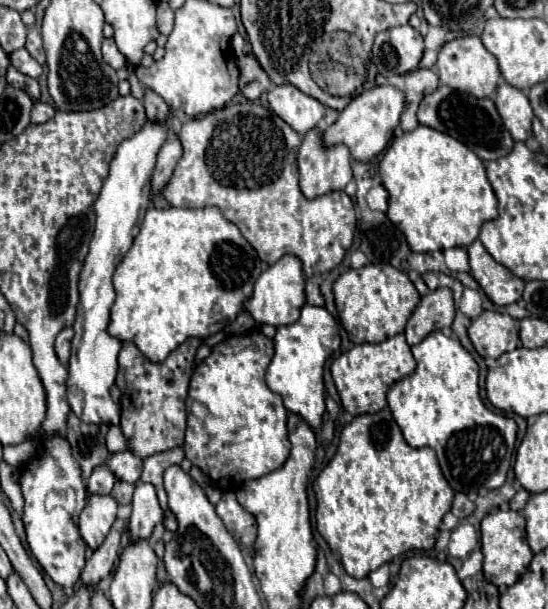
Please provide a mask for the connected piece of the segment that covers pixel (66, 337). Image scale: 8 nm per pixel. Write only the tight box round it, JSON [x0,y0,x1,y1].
[56,328,74,366]

